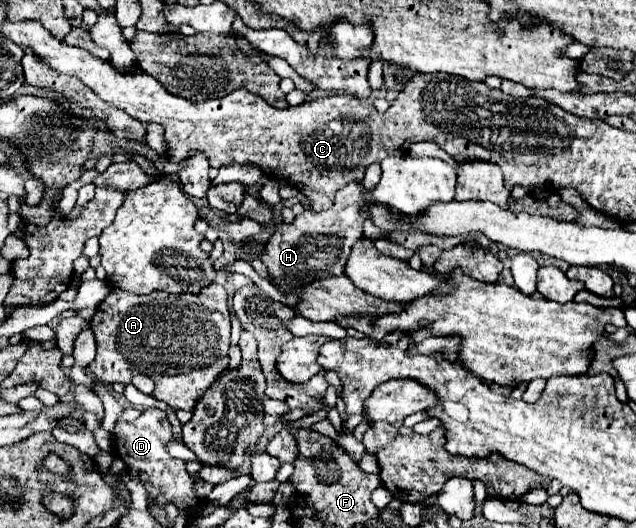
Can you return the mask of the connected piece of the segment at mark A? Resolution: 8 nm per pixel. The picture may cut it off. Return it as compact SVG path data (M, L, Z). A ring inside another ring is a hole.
M210 284L204 288L204 292L200 292L198 296L194 294L166 294L166 292L152 292L152 294L146 294L146 296L134 296L132 292L126 292L126 290L120 290L120 288L112 288L110 294L106 296L106 300L98 306L94 318L90 320L90 328L94 330L94 336L96 336L96 344L98 344L98 352L96 352L96 358L94 362L88 366L90 374L112 386L114 382L122 382L122 384L128 384L132 380L134 374L146 374L154 380L156 388L152 392L152 396L156 400L162 400L166 402L172 410L194 410L196 402L204 396L204 392L210 388L210 384L218 378L218 374L222 374L226 368L228 368L228 348L230 348L230 314L228 314L228 294L224 290L224 286L220 284Z

